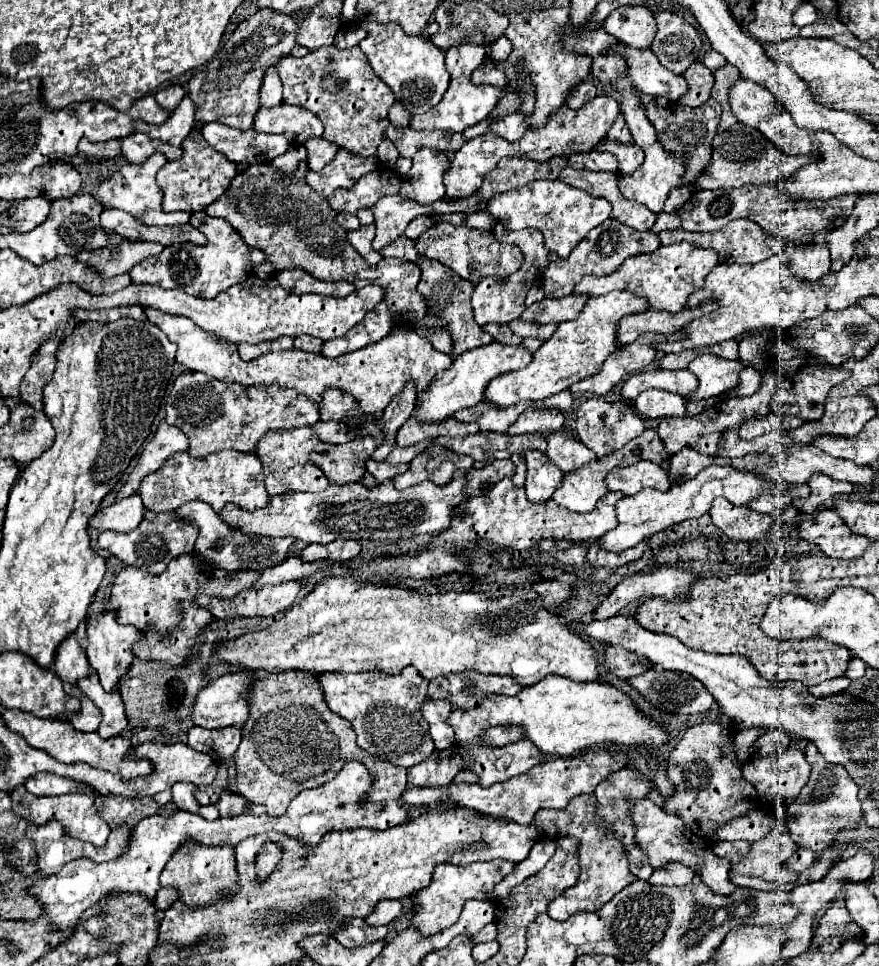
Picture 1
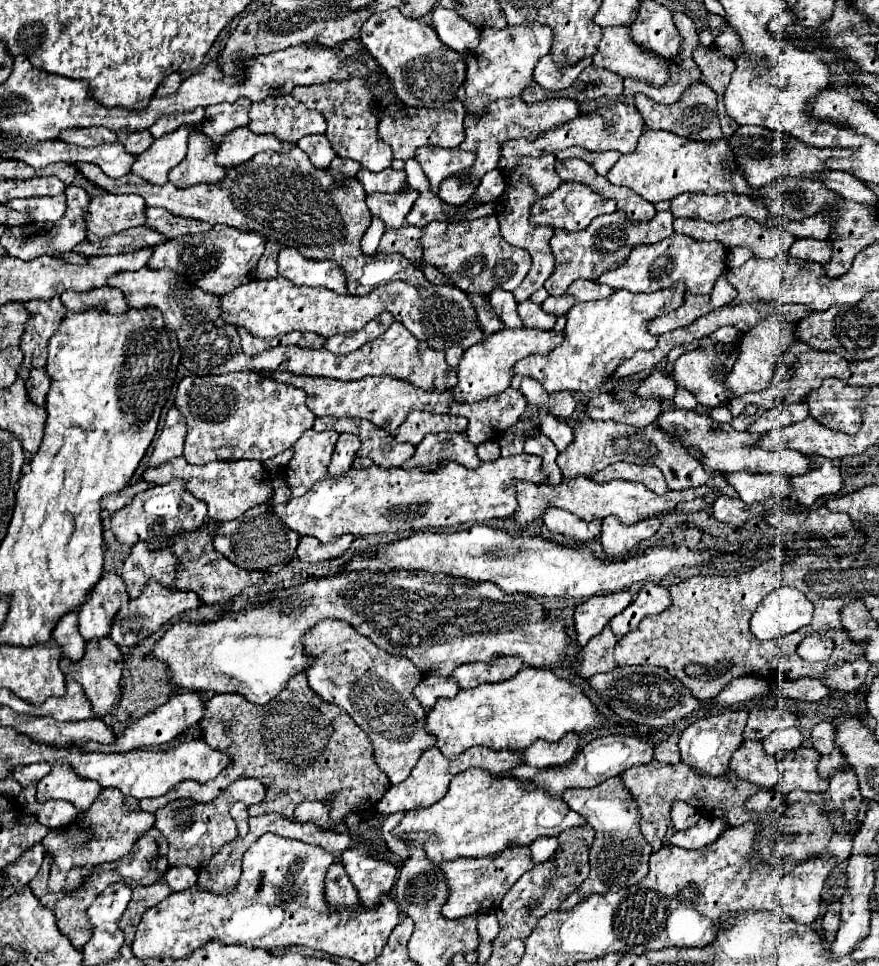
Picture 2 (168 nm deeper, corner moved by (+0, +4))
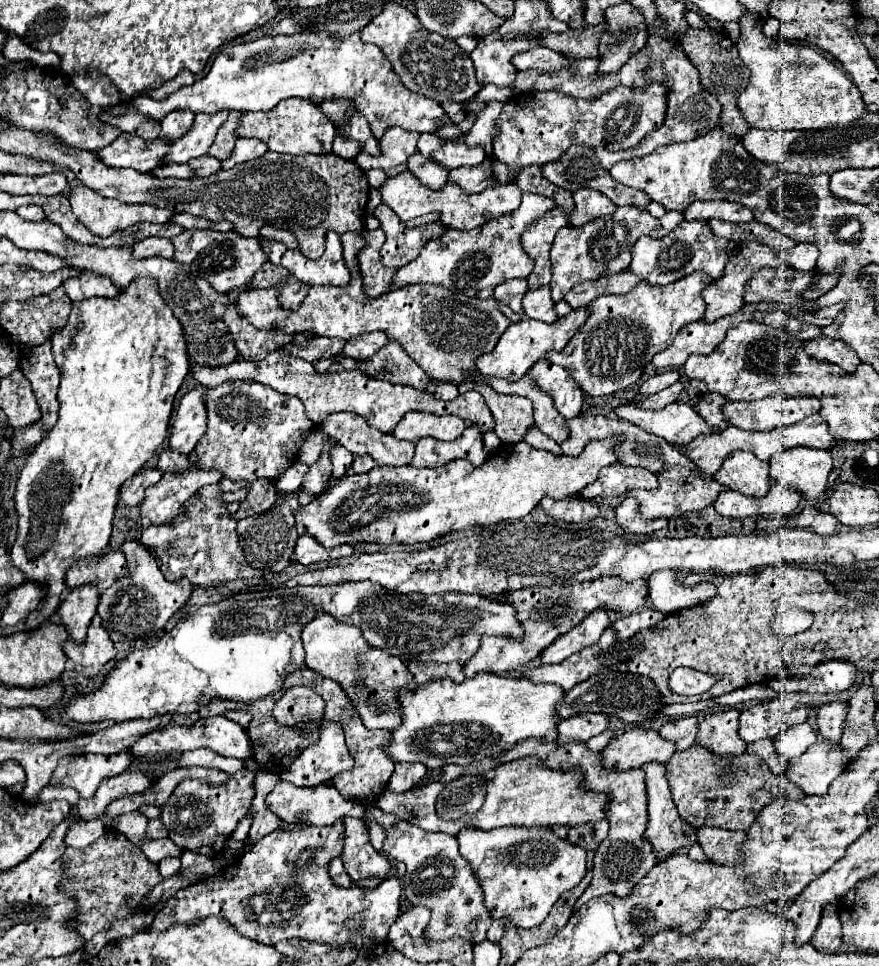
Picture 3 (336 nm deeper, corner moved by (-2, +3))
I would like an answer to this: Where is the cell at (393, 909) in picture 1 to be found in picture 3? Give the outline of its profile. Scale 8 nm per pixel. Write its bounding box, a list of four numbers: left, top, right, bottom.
[342,817,392,881]

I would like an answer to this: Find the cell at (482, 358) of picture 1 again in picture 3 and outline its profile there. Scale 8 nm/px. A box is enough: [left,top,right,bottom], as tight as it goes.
[478,307,586,381]

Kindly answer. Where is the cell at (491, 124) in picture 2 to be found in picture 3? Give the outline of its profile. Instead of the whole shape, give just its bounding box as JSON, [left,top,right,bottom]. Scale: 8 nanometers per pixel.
[466,101,504,155]

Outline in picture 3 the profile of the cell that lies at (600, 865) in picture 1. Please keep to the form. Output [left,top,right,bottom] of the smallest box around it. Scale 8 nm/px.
[440,739,654,909]

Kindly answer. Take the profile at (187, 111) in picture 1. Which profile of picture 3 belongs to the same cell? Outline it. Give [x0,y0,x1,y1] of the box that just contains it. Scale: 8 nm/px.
[160,109,194,141]

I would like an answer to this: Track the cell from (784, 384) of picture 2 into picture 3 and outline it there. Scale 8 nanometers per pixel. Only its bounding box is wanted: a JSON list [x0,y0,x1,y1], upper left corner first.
[804,337,860,373]

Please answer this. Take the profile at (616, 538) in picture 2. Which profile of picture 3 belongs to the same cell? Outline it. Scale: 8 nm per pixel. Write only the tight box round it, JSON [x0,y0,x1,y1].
[616,497,668,535]

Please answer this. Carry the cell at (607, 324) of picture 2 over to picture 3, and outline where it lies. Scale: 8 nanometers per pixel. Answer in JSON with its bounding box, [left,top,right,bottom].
[548,271,712,397]

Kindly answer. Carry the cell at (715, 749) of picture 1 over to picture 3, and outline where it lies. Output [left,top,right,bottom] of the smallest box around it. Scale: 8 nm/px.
[696,711,746,755]

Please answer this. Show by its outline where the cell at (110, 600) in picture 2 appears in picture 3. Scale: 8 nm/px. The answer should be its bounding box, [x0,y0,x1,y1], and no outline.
[66,551,128,589]

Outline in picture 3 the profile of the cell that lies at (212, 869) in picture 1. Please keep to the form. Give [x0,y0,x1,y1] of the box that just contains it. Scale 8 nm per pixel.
[160,769,254,859]

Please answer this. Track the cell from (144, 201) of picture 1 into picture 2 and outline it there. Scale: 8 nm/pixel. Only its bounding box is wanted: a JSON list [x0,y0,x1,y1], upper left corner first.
[132,128,192,186]

